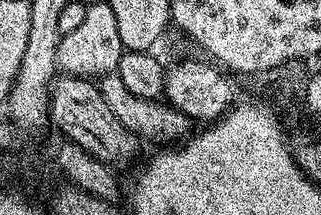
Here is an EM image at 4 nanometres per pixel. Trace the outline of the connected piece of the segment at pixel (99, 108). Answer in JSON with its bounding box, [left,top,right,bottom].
[49,75,138,166]

